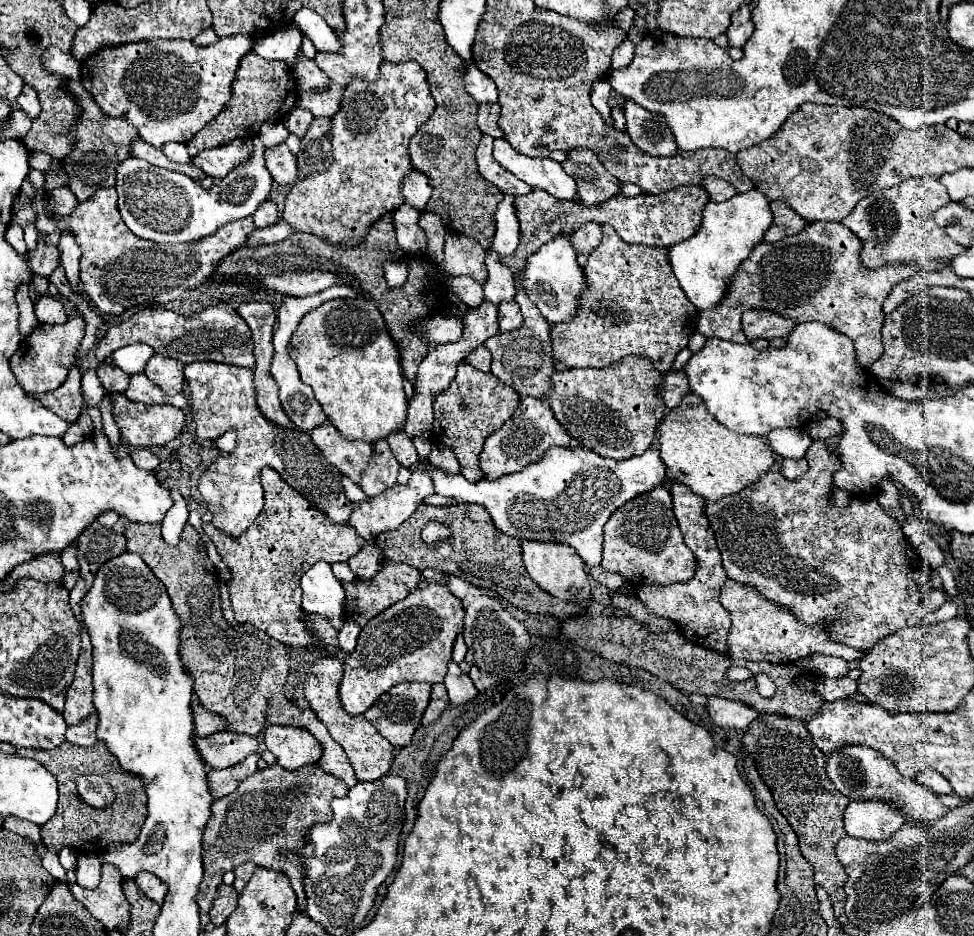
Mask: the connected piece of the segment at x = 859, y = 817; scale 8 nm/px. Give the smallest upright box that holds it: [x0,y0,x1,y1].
[844,801,902,841]

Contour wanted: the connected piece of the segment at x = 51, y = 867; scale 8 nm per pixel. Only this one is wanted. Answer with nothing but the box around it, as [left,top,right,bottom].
[40,849,66,881]

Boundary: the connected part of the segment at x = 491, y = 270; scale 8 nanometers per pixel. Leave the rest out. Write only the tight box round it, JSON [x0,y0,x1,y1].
[484,251,516,303]

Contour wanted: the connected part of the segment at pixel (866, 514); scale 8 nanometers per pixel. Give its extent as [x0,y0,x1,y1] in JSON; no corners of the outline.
[706,441,958,651]

